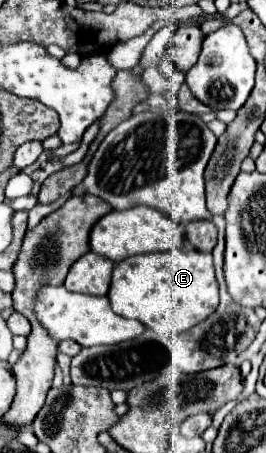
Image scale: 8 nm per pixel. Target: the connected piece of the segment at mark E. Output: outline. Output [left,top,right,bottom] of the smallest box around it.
[108,243,218,350]

